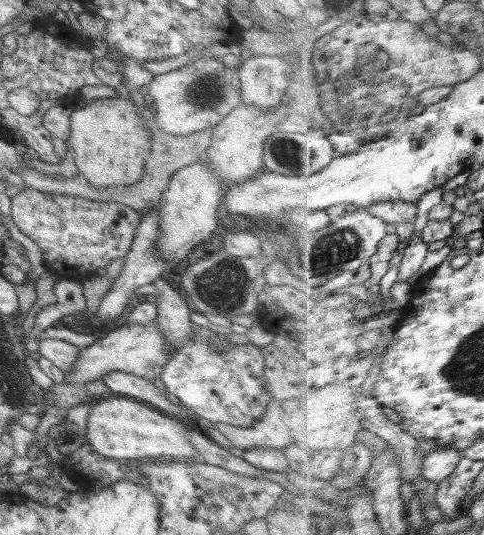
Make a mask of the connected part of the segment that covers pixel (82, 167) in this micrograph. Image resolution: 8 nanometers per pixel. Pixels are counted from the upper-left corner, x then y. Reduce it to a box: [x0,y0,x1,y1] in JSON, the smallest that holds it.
[66,96,150,189]

